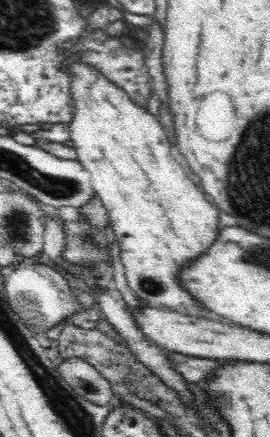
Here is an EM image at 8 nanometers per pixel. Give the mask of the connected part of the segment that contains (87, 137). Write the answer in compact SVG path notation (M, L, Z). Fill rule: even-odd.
M76 57L71 58L67 65L67 71L71 73L71 86L69 92L71 93L72 102L72 123L68 125L68 133L70 133L70 139L72 139L72 147L78 155L78 161L80 165L90 174L91 184L97 199L100 203L106 207L108 213L108 219L110 219L110 225L112 225L112 231L116 235L116 241L118 241L118 247L120 247L120 259L122 259L122 265L124 265L124 273L126 273L126 281L128 286L133 290L136 296L144 298L149 301L148 305L154 308L180 310L182 307L188 307L188 309L205 309L199 301L194 300L182 286L180 286L179 271L186 265L194 263L198 257L202 257L218 238L218 229L220 229L221 222L219 221L219 209L209 200L205 193L202 193L200 189L196 187L194 177L188 177L188 172L180 165L180 162L176 159L173 149L168 149L168 145L164 145L164 127L160 125L160 121L156 119L152 113L148 112L144 106L140 106L132 98L128 96L126 90L120 88L120 85L114 84L108 77L104 76L104 73L100 72L100 69L94 68L94 66L80 60L76 60Z

